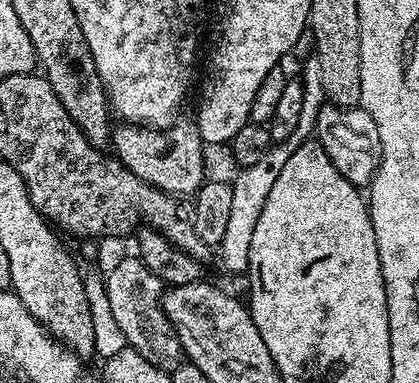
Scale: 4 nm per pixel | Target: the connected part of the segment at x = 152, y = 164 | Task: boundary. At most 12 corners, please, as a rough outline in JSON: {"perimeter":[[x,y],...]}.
{"perimeter":[[197,121],[165,132],[121,123],[122,165],[145,183],[208,170]]}

